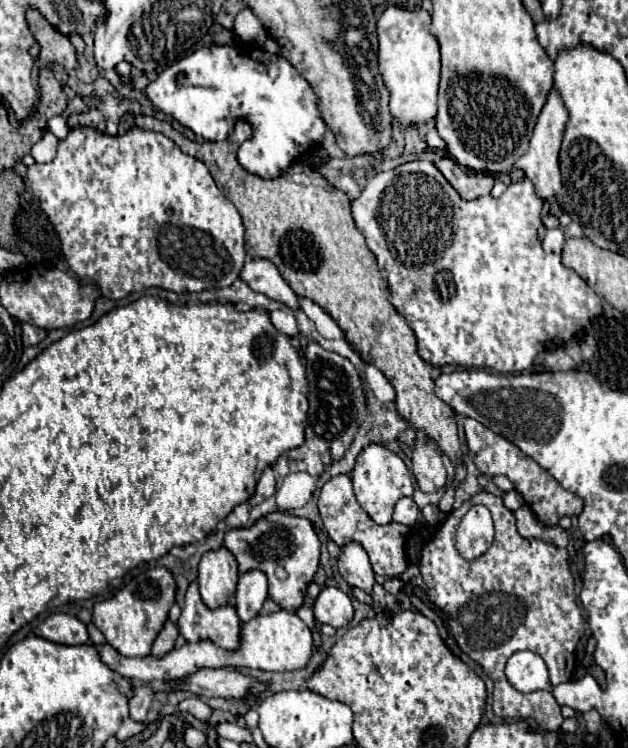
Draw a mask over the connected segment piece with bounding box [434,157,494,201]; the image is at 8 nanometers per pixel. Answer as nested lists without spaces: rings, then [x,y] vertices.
[[[442,157],[434,165],[440,169],[440,173],[448,179],[448,183],[458,191],[458,195],[464,201],[472,201],[482,195],[490,195],[492,191],[494,175],[490,173],[468,171],[466,167],[460,167],[458,163],[454,163],[454,159],[450,157]]]

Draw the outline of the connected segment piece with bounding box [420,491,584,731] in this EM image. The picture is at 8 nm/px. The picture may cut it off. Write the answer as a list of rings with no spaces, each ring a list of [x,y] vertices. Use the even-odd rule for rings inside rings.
[[[480,491],[460,509],[448,513],[438,525],[432,541],[422,551],[420,571],[428,585],[428,597],[446,613],[450,633],[458,641],[458,647],[494,681],[494,713],[502,719],[532,717],[538,727],[558,731],[564,717],[560,715],[560,705],[554,695],[550,691],[516,691],[508,683],[504,667],[512,653],[528,649],[536,651],[546,661],[552,685],[572,679],[576,668],[576,646],[584,635],[584,619],[576,605],[568,551],[540,539],[520,537],[516,517],[504,507],[502,497]],[[478,503],[486,505],[494,517],[494,543],[478,563],[454,563],[454,531],[462,515]]]

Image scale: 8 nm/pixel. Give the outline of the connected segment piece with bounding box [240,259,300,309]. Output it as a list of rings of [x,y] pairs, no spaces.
[[[252,259],[244,265],[240,277],[252,287],[252,291],[262,293],[274,301],[284,303],[290,309],[300,309],[300,301],[290,285],[280,277],[276,265],[268,259]]]

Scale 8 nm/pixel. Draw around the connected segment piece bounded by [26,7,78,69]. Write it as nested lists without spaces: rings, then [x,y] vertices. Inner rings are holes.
[[[30,7],[26,9],[26,23],[34,35],[34,39],[40,45],[40,55],[36,58],[36,66],[48,67],[50,63],[60,63],[64,67],[76,67],[76,53],[72,43],[68,41],[66,35],[58,33],[58,29],[54,29],[38,9]]]

